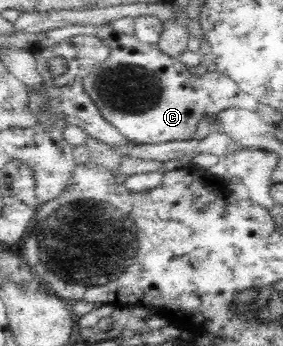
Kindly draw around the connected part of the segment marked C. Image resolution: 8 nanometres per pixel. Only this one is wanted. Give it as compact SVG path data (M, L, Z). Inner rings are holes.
M112 23L99 26L71 25L48 30L38 34L37 47L50 48L55 46L55 42L67 40L75 35L95 35L101 41L105 41L106 46L109 46L111 55L83 80L83 86L107 122L135 144L161 144L172 140L191 140L203 116L213 119L219 112L229 109L245 108L251 112L259 110L260 102L253 96L247 96L246 91L241 90L231 78L213 71L207 71L201 76L191 74L189 68L178 58L164 54L157 45L141 42L135 34L116 31Z

